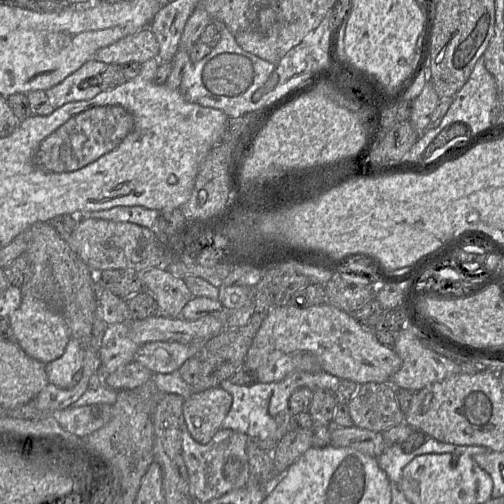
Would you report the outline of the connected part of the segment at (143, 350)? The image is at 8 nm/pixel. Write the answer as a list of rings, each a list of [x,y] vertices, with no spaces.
[[[147,342],[140,345],[135,361],[154,374],[177,372],[191,357],[198,357],[202,343]]]

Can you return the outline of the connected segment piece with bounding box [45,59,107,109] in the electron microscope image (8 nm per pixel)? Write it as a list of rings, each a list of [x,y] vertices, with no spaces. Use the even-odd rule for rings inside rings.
[[[89,60],[62,82],[48,89],[46,95],[56,109],[69,102],[89,100],[102,92],[101,75],[107,64]]]

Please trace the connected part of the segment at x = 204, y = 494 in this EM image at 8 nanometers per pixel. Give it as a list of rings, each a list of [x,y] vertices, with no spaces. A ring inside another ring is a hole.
[[[187,428],[183,429],[182,456],[195,502],[209,502],[248,483],[248,440],[249,437],[244,433],[231,429],[219,429],[209,443],[200,444],[193,439]]]

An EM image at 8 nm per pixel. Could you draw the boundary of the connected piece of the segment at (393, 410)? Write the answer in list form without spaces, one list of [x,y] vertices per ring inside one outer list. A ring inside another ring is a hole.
[[[390,383],[359,385],[348,408],[355,426],[374,432],[383,432],[405,422],[396,399],[396,388]]]

